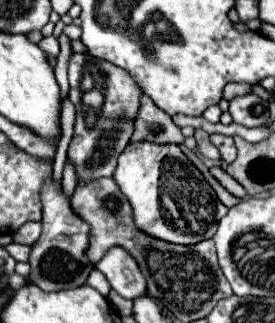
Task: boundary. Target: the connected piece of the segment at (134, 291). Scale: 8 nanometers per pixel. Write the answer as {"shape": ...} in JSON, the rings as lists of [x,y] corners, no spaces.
{"shape":[[[122,247],[108,249],[96,263],[96,269],[106,275],[112,289],[124,299],[136,299],[146,293],[146,279],[142,277],[138,263]]]}

